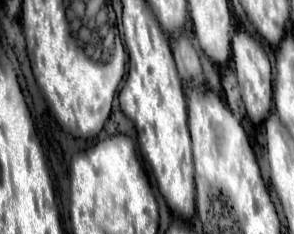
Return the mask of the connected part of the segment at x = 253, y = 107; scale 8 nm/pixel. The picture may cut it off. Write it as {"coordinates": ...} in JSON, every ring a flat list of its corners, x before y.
{"coordinates":[[238,29,232,35,232,55,234,55,234,71,238,79,238,87,242,93,242,101,246,105,248,117,258,125,266,119,272,109,272,67,270,57,264,51,262,43,254,39,246,29]]}

